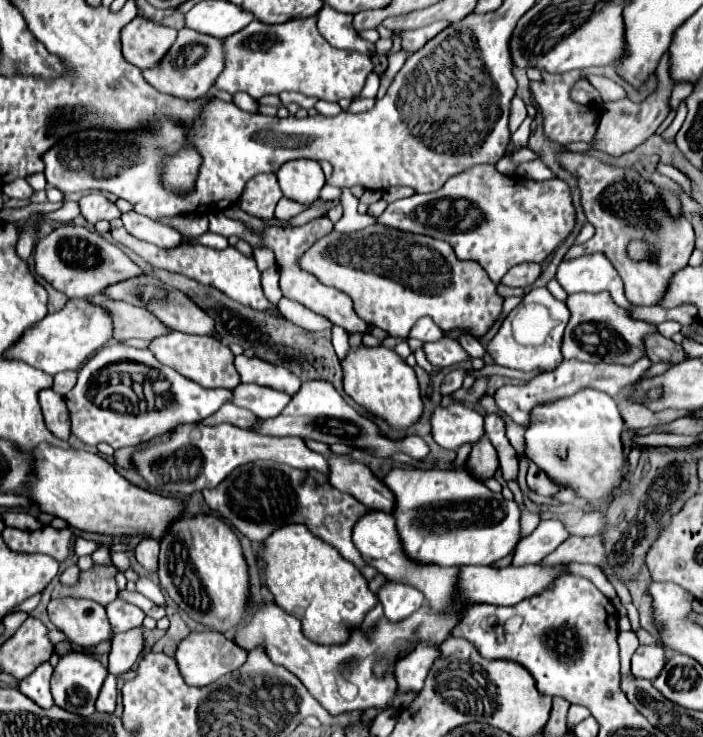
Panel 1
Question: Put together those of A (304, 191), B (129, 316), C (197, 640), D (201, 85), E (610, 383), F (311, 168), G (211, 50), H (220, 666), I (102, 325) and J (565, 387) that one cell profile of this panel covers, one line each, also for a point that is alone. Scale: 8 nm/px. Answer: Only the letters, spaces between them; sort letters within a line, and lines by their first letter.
A F
B
C H
D G
E J
I

